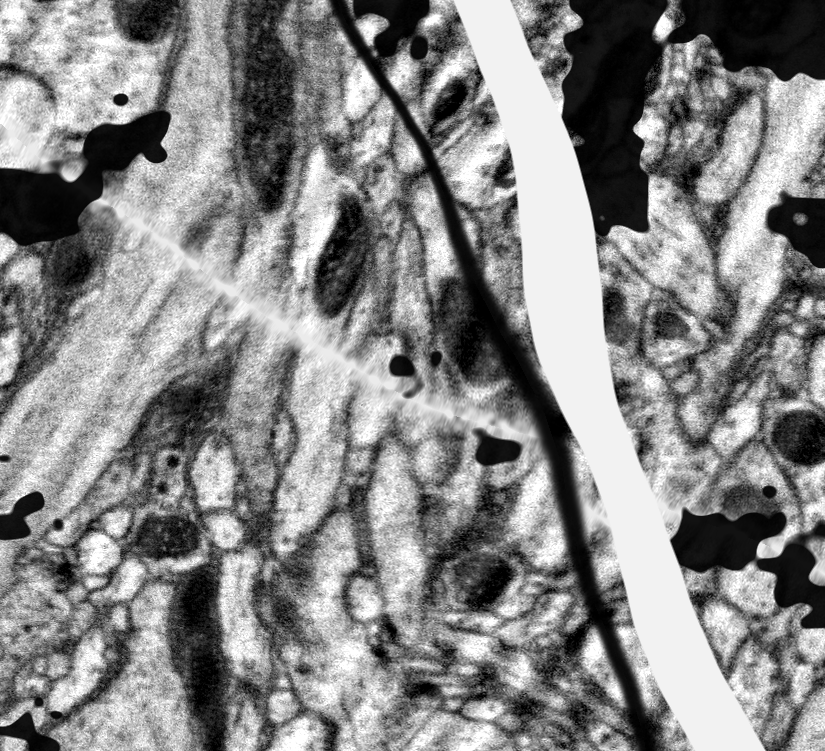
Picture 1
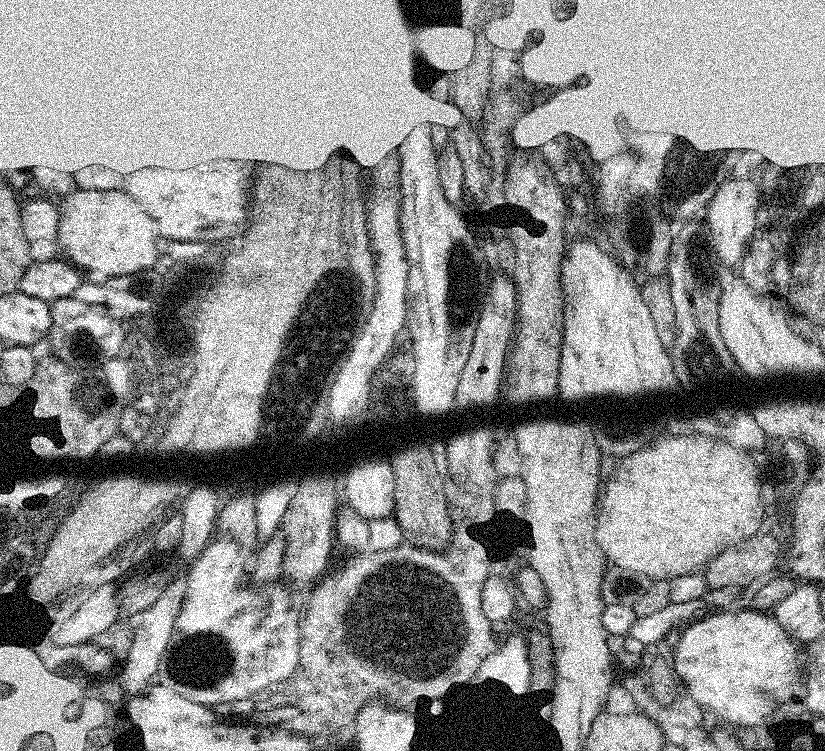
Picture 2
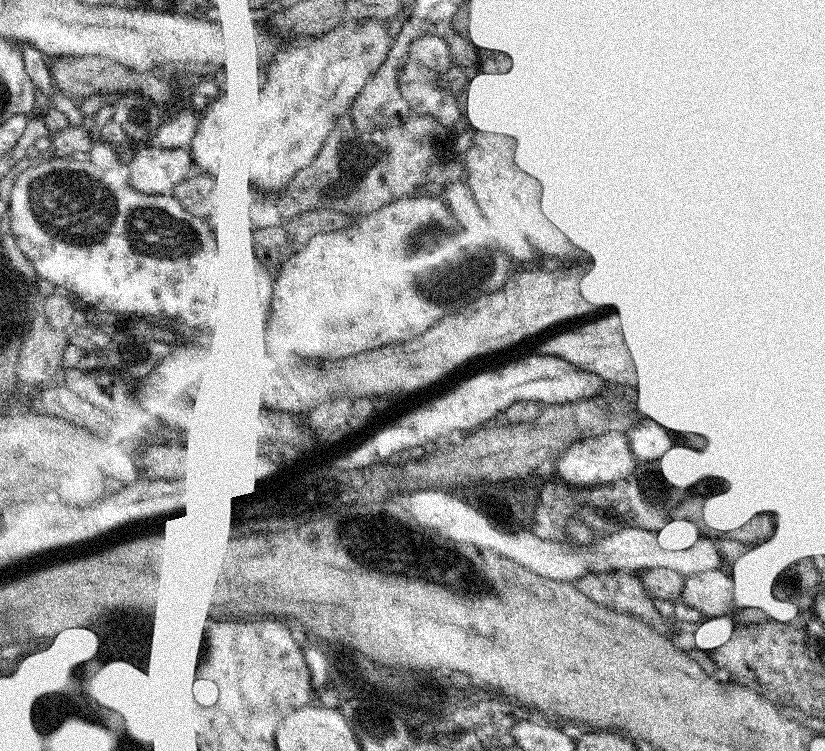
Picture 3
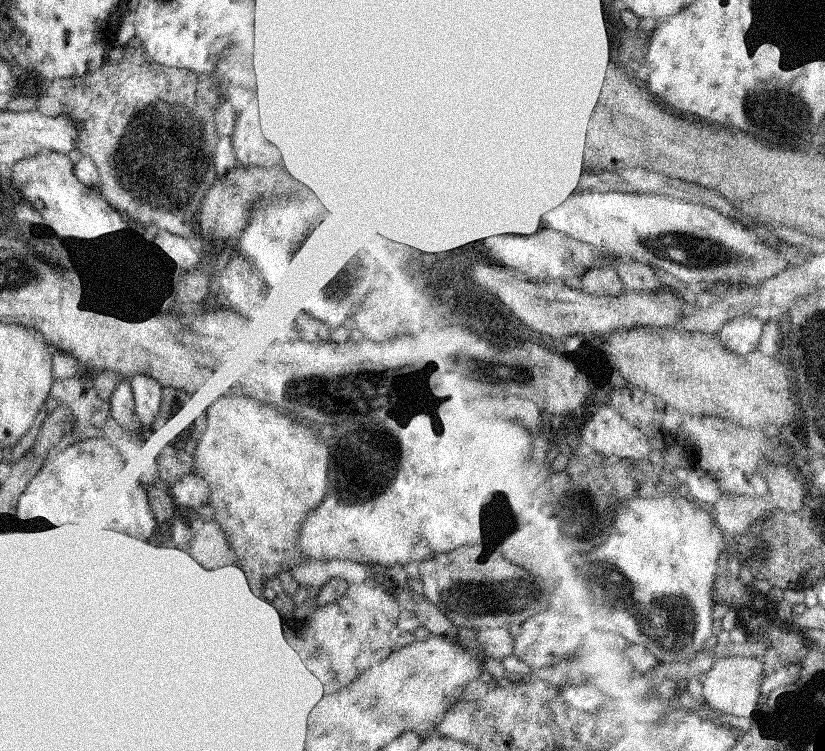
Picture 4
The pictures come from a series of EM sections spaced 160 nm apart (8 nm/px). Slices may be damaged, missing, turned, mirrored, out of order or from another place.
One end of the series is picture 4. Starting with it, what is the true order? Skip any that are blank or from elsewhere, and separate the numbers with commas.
4, 2, 3, 1

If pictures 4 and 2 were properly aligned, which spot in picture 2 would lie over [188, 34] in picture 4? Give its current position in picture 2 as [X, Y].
[273, 628]

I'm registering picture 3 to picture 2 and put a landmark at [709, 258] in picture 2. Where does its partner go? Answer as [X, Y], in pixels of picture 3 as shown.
[206, 174]

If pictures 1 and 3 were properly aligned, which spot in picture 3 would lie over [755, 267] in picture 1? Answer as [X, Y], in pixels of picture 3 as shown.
[270, 42]

